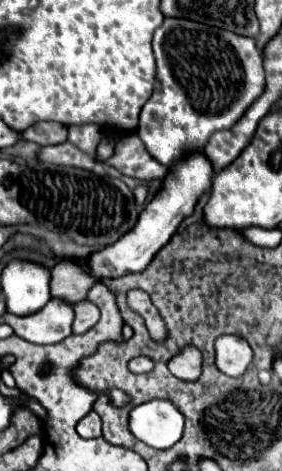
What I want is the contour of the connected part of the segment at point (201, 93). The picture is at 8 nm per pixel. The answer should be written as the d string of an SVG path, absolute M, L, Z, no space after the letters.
M166 18L164 24L154 32L154 58L156 86L152 98L142 108L136 134L144 142L148 154L168 168L184 156L200 152L214 132L232 128L242 118L246 108L264 92L262 54L256 48L254 38L224 30L220 34L214 34L206 24L184 18Z

